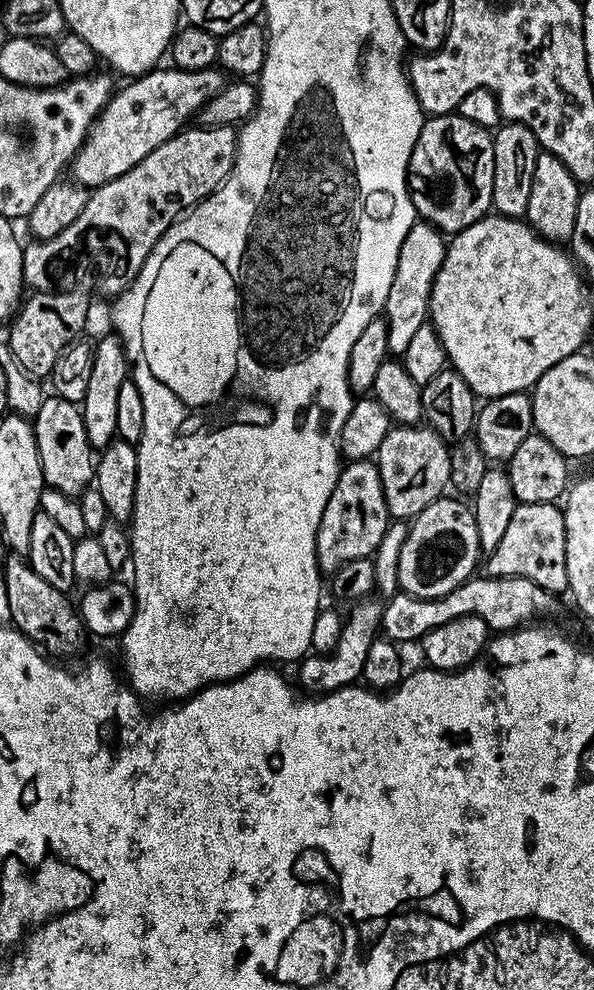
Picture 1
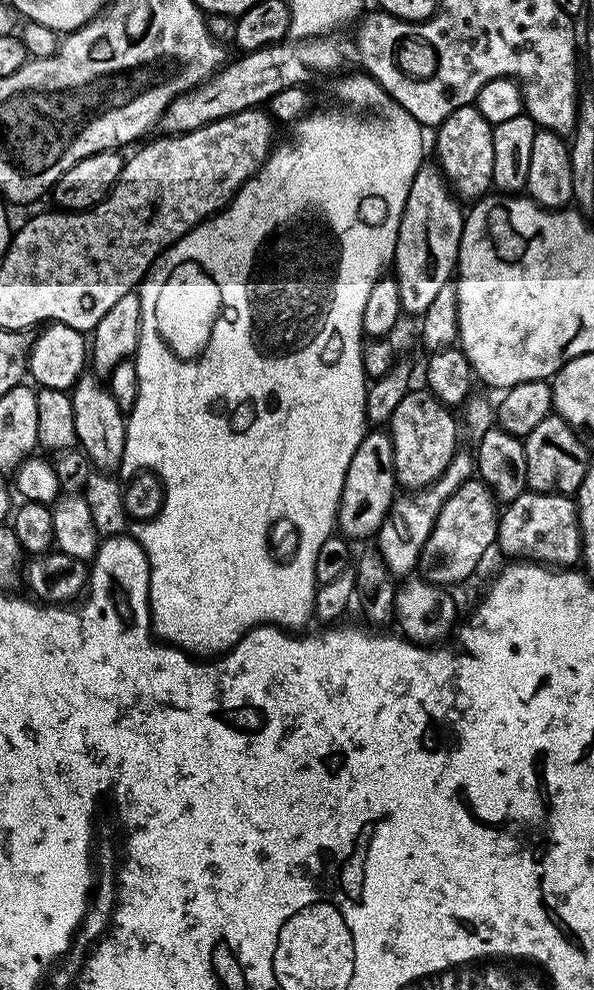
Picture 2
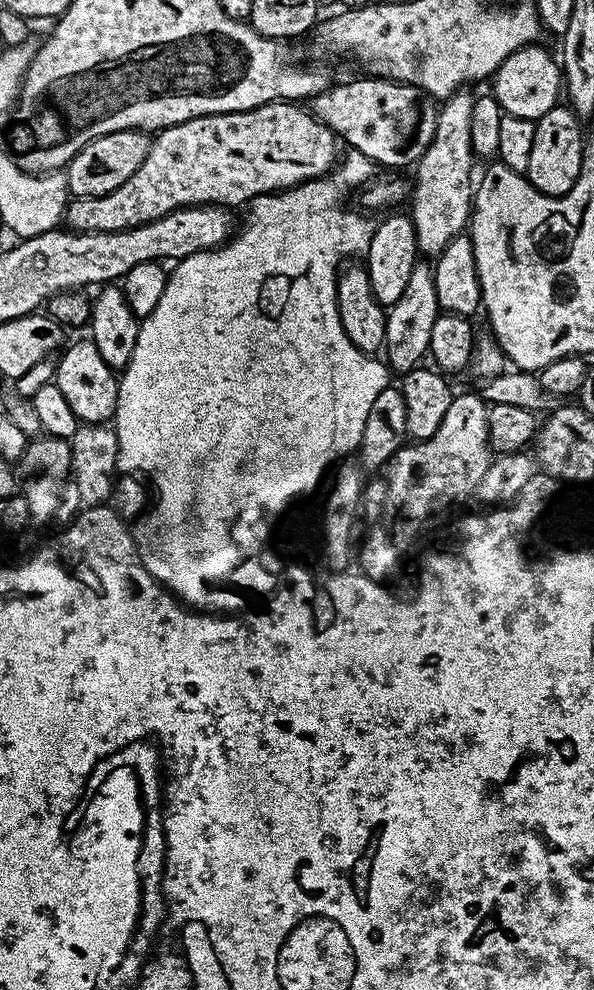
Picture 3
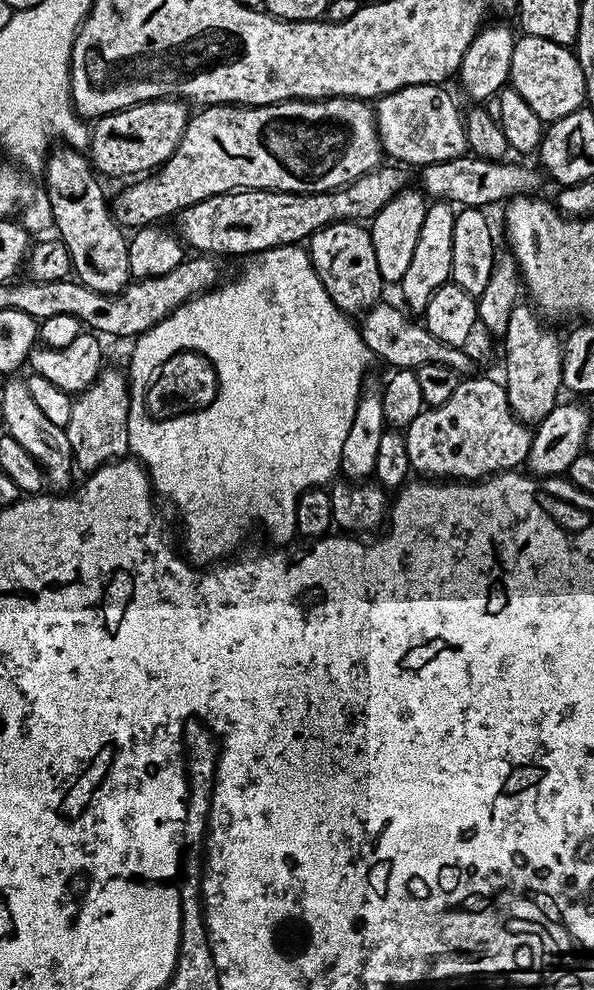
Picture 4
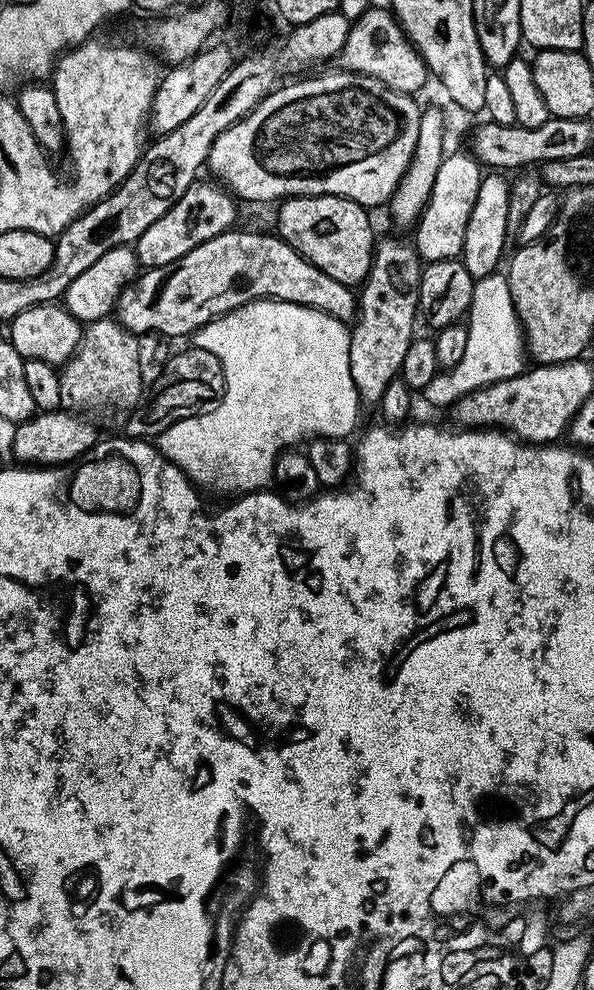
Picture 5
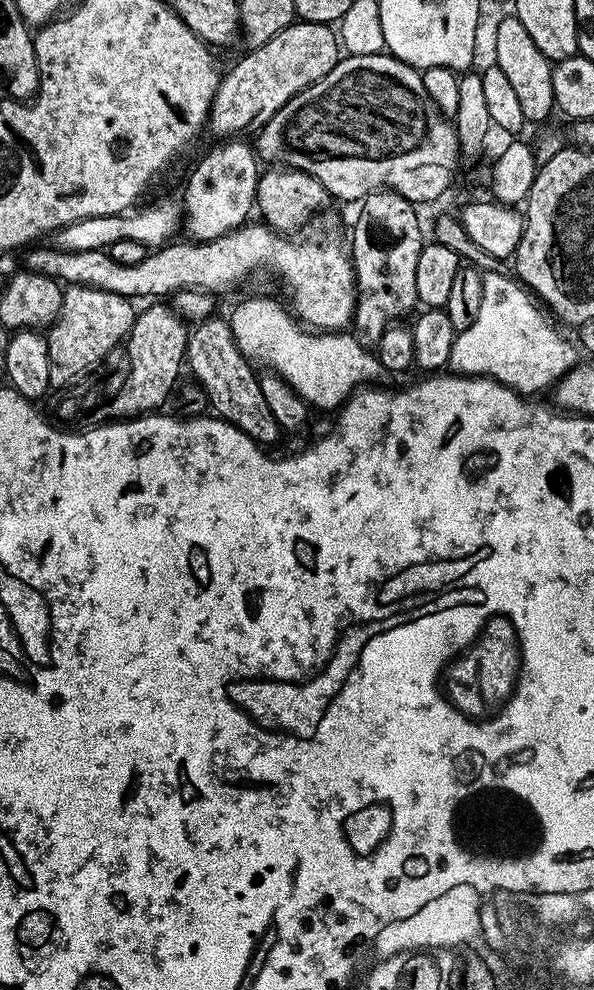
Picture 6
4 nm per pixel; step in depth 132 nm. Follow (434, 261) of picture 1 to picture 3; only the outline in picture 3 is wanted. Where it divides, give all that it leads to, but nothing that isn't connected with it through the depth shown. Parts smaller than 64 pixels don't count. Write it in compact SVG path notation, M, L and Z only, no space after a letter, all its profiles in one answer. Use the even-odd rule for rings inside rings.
M461 90L449 96L439 105L436 114L434 138L422 158L416 161L416 181L410 184L410 215L416 246L428 258L435 258L450 246L454 237L461 235L469 227L474 207L474 176L472 180L472 160L474 153L470 142L470 122L472 121L471 91Z

